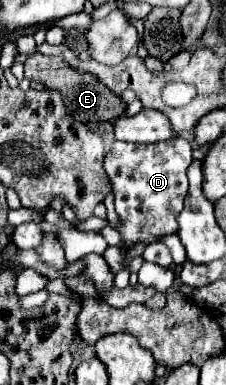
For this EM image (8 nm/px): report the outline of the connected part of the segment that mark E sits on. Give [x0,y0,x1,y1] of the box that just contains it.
[24,52,126,126]

